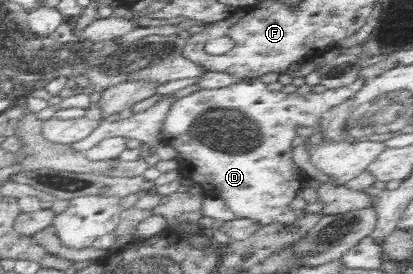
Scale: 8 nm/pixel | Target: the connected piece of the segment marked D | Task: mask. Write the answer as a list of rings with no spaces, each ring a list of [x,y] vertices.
[[[245,78],[229,87],[219,87],[219,89],[202,89],[179,98],[169,107],[162,130],[163,142],[173,146],[178,157],[189,161],[190,182],[202,187],[202,195],[223,198],[235,217],[250,219],[260,223],[260,227],[267,227],[271,223],[292,224],[301,218],[305,211],[291,208],[291,201],[301,189],[301,182],[309,179],[302,169],[299,167],[295,169],[297,165],[293,162],[295,144],[292,143],[297,141],[297,129],[310,127],[313,130],[325,111],[341,105],[345,99],[357,93],[363,87],[363,83],[365,81],[357,79],[354,83],[336,89],[329,89],[323,93],[311,91],[306,95],[275,91],[262,83],[259,78]]]

